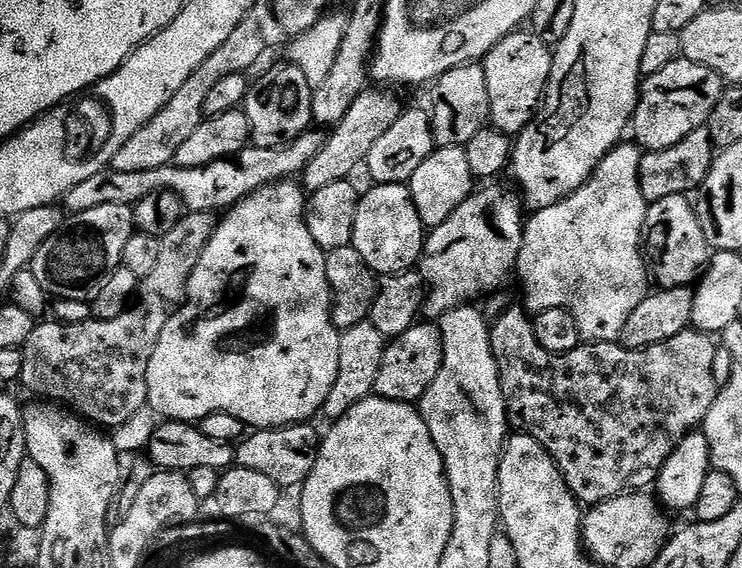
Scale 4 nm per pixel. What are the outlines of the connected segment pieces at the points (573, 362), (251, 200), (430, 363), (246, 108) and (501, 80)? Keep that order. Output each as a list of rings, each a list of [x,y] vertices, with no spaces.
[[[509,306],[503,313],[501,313],[500,316],[493,319],[490,324],[490,346],[494,350],[494,358],[496,359],[498,370],[500,371],[500,385],[502,386],[502,394],[504,395],[504,405],[508,411],[509,425],[516,430],[523,429],[527,435],[533,436],[533,438],[535,438],[535,440],[537,440],[538,443],[542,445],[542,447],[545,448],[549,454],[551,454],[552,461],[555,462],[555,464],[560,468],[560,473],[564,475],[564,481],[568,483],[568,488],[571,490],[572,495],[580,501],[581,505],[595,506],[597,504],[604,504],[608,500],[613,500],[616,496],[623,496],[629,492],[647,489],[649,487],[647,484],[655,485],[657,481],[659,481],[662,466],[670,458],[670,454],[674,454],[676,447],[678,447],[678,445],[682,443],[682,441],[684,441],[690,433],[697,431],[697,429],[703,425],[704,419],[710,414],[710,406],[714,406],[714,402],[716,401],[716,393],[718,391],[716,383],[714,382],[714,354],[716,353],[716,349],[718,347],[717,341],[712,341],[715,339],[713,339],[709,333],[689,330],[687,332],[683,332],[682,334],[678,334],[674,338],[670,338],[666,342],[662,342],[658,346],[650,346],[649,348],[626,348],[619,342],[584,342],[581,343],[580,347],[575,348],[574,351],[567,352],[565,356],[559,356],[553,352],[547,352],[544,347],[541,346],[538,342],[538,338],[534,334],[534,326],[532,325],[532,322],[533,317],[529,315],[523,307],[517,306],[517,308],[515,308],[515,306]]]
[[[296,182],[271,185],[255,192],[253,196],[247,196],[217,223],[216,233],[210,238],[206,250],[202,250],[198,266],[194,266],[194,274],[188,283],[187,300],[166,322],[162,338],[158,338],[158,346],[154,346],[154,358],[150,358],[150,370],[146,370],[147,407],[151,408],[157,417],[167,418],[172,422],[199,422],[208,415],[225,412],[240,419],[252,430],[285,428],[288,424],[311,421],[312,415],[319,413],[330,398],[332,383],[338,382],[340,334],[341,329],[336,328],[332,321],[332,291],[326,278],[326,252],[318,246],[318,242],[314,242],[314,234],[310,234],[308,229],[305,189]]]
[[[417,322],[406,334],[395,337],[385,347],[382,366],[378,366],[375,395],[415,405],[430,390],[430,382],[438,378],[438,370],[442,370],[444,361],[444,342],[439,327],[432,322]]]
[[[282,62],[277,68],[261,74],[251,81],[248,96],[242,110],[252,124],[250,140],[252,144],[289,144],[302,133],[313,127],[312,94],[314,89],[305,74],[289,62]]]
[[[535,31],[511,32],[502,42],[488,51],[482,61],[486,74],[486,90],[490,90],[490,124],[510,138],[520,135],[542,107],[544,94],[548,90],[548,79],[552,69],[552,53],[549,41],[536,35]]]

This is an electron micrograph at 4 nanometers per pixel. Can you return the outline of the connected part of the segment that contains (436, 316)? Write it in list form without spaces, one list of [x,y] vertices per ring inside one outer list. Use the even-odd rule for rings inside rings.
[[[484,186],[481,190],[473,191],[471,196],[466,198],[466,202],[462,202],[462,206],[458,206],[458,210],[454,210],[454,214],[450,214],[450,218],[446,218],[446,222],[442,222],[442,226],[431,229],[427,233],[424,241],[424,254],[418,261],[418,271],[424,278],[424,286],[426,289],[426,295],[424,298],[424,306],[422,309],[423,315],[427,317],[429,321],[439,321],[441,316],[445,316],[450,310],[455,308],[463,308],[465,306],[475,305],[477,302],[483,301],[485,298],[491,297],[493,294],[499,293],[504,287],[503,284],[508,279],[513,279],[516,270],[516,259],[520,253],[520,247],[524,241],[524,226],[526,223],[526,208],[522,203],[521,197],[517,195],[515,191],[511,192],[508,188],[492,188],[496,186]]]

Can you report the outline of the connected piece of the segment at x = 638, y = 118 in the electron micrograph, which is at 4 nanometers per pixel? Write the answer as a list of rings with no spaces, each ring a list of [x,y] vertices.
[[[683,58],[670,62],[670,66],[662,66],[658,74],[643,77],[640,101],[636,104],[636,113],[630,125],[631,135],[636,135],[635,143],[641,149],[657,152],[682,142],[682,138],[711,121],[712,111],[725,87],[725,81],[714,70]]]

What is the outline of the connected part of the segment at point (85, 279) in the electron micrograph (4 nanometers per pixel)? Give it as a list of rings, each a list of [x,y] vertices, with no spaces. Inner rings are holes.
[[[130,204],[94,206],[94,210],[75,213],[71,219],[41,244],[30,273],[49,297],[91,302],[124,264],[126,242],[134,231],[134,208]]]

